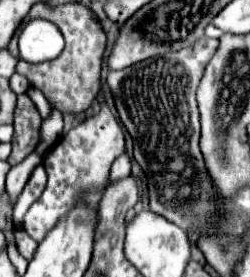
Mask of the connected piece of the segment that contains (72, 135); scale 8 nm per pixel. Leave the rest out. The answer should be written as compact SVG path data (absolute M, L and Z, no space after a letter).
M101 108L97 118L91 118L85 126L77 126L69 130L55 148L49 150L49 154L43 160L43 166L47 170L47 186L41 194L41 198L29 208L25 214L23 228L25 232L41 242L49 228L73 206L73 202L79 198L79 192L85 190L85 200L91 206L97 206L103 194L103 186L107 184L111 162L115 162L115 152L125 152L125 138L123 129L107 108Z

